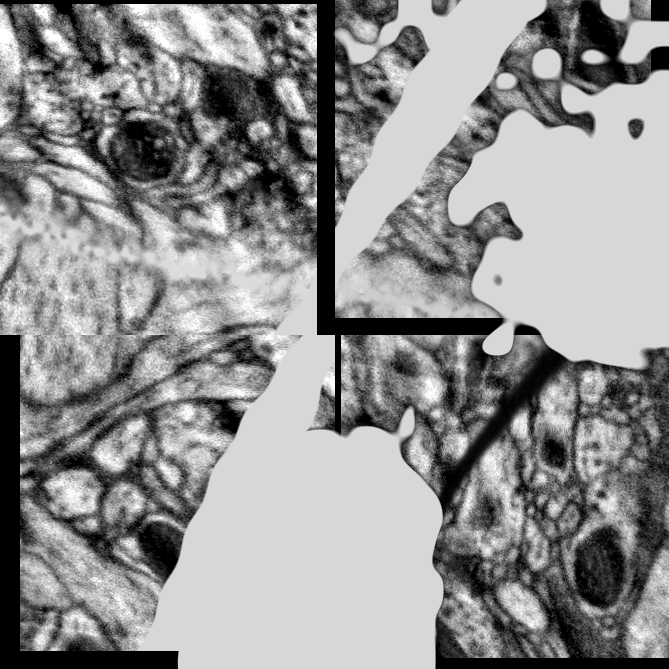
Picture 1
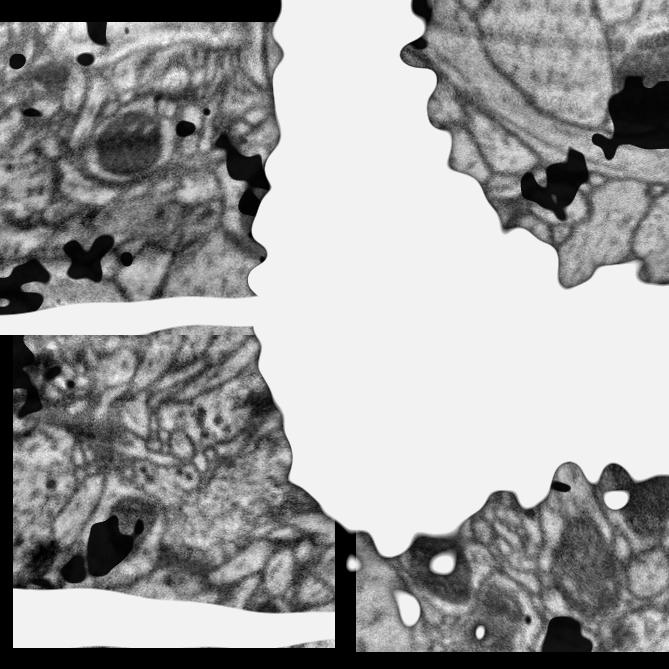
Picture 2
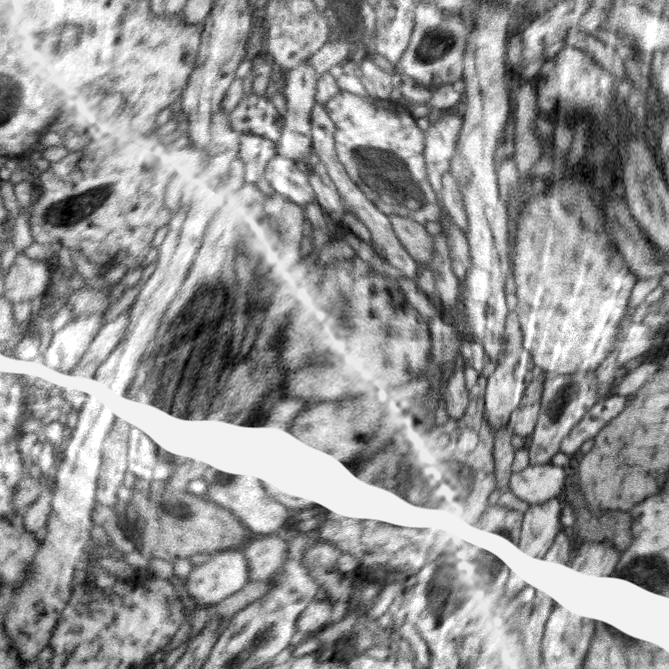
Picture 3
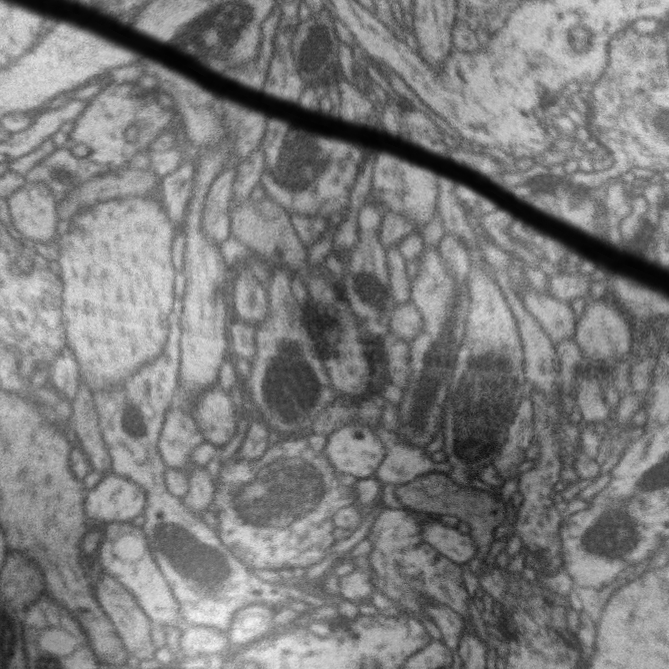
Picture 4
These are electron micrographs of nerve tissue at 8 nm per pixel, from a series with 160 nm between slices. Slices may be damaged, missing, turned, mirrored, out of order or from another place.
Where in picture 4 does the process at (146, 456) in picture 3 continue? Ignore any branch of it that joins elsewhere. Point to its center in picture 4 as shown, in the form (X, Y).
(519, 438)

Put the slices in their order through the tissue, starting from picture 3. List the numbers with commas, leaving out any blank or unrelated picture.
3, 4, 2, 1

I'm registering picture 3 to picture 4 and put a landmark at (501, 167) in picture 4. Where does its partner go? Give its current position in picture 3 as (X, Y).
(171, 133)

